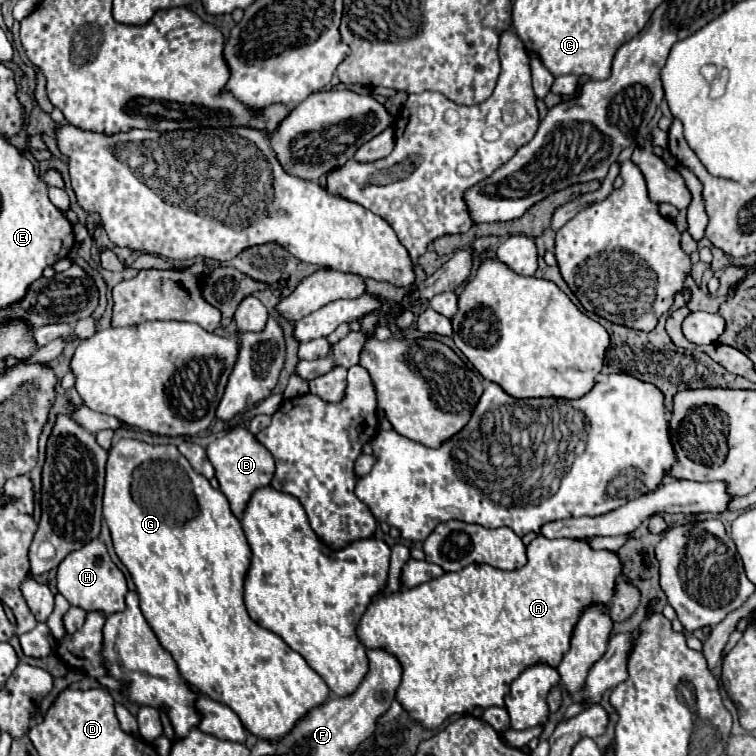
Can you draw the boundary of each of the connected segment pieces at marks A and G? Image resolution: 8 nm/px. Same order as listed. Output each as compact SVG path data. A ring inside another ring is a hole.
M537 536L527 546L527 564L519 570L499 570L499 568L491 568L489 564L469 564L467 568L459 570L459 572L445 572L443 576L435 578L435 580L429 580L425 584L419 584L411 590L401 590L397 594L391 594L391 596L377 596L369 608L365 610L361 622L359 622L359 628L357 628L357 634L361 638L361 642L367 646L367 648L385 648L387 652L391 652L393 656L397 656L397 660L401 662L403 666L403 680L401 680L401 686L397 688L397 700L403 704L403 708L413 716L417 718L425 728L439 728L449 716L453 714L471 714L473 708L481 706L481 708L489 708L489 706L503 706L503 698L507 696L509 692L509 686L511 682L529 666L535 666L535 664L547 664L551 668L557 668L559 662L563 660L563 654L569 650L569 644L571 644L571 634L575 630L575 624L579 622L583 610L587 610L589 606L593 604L601 604L605 606L607 610L611 608L611 600L613 600L613 594L615 594L615 584L617 584L617 578L623 576L623 560L619 558L617 552L611 552L611 550L595 550L589 546L587 540L575 540L575 538L557 538L557 540L549 540L545 536Z
M119 440L109 450L103 516L111 530L113 548L135 582L141 610L163 648L171 652L183 680L197 686L211 700L227 704L249 734L277 744L299 720L329 698L331 690L325 680L277 634L249 618L243 602L243 584L251 566L251 548L241 522L231 514L223 492L197 474L175 446Z

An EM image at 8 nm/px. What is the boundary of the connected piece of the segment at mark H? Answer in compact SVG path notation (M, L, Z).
M95 538L87 542L83 548L71 552L65 556L65 560L57 568L57 590L67 598L71 606L81 606L83 610L99 610L103 614L119 612L125 608L125 594L127 594L127 582L123 572L115 566L111 560L107 546Z

